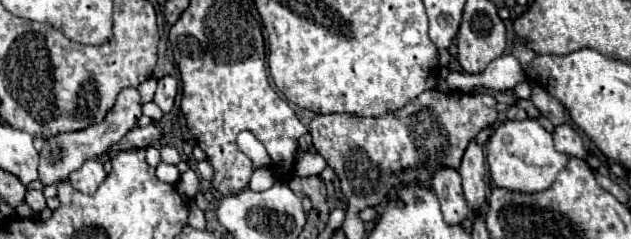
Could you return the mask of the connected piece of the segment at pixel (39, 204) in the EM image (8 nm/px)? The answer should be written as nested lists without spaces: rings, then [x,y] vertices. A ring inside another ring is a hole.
[[[29,189],[27,191],[27,195],[25,195],[25,203],[35,211],[35,213],[39,213],[39,211],[43,211],[47,205],[45,205],[45,197],[43,197],[43,193],[41,191],[33,191],[33,189]]]

